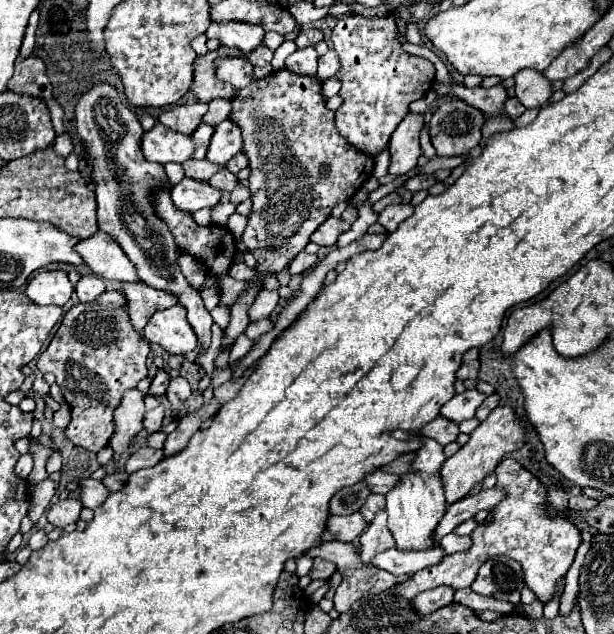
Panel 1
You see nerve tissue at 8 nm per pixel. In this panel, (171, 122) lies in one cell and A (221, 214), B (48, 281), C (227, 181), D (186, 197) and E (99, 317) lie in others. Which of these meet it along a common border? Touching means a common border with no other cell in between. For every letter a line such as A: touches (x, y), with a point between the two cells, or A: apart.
A: apart
B: apart
C: apart
D: apart
E: apart

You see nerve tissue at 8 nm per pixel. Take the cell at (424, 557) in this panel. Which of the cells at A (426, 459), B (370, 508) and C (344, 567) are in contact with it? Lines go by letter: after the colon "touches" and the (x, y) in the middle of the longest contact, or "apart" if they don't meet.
A: touches (413, 551)
B: apart
C: touches (386, 571)

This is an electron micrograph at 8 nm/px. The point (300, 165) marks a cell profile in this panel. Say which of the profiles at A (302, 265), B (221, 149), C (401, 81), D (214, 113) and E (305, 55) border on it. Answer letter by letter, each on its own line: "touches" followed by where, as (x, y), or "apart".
A: touches (294, 258)
B: touches (240, 131)
C: touches (347, 140)
D: touches (231, 109)
E: touches (297, 73)

